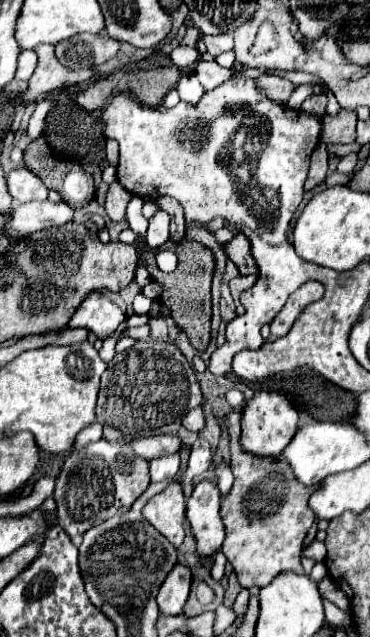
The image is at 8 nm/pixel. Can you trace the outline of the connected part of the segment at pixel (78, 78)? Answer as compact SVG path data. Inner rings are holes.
M42 44L42 46L34 48L34 52L38 54L38 66L36 66L32 78L28 80L28 88L22 92L22 102L24 102L26 110L34 110L36 102L50 90L90 82L93 79L94 72L90 68L78 70L78 72L64 68L56 60L54 46L50 46L50 44Z

